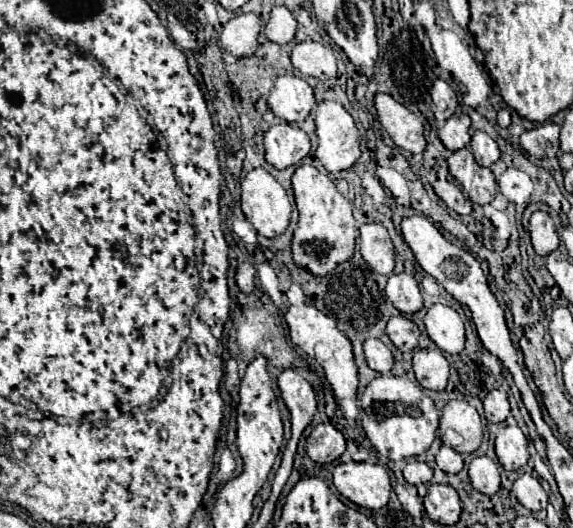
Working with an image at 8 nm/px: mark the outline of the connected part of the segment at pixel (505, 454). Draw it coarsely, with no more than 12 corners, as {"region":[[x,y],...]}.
{"region":[[518,426],[496,438],[496,456],[504,470],[528,462],[528,438]]}

